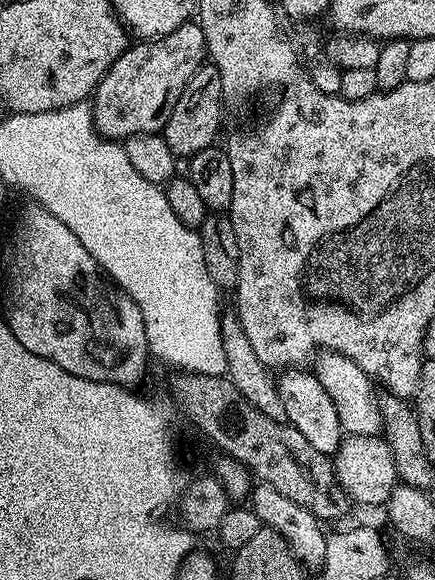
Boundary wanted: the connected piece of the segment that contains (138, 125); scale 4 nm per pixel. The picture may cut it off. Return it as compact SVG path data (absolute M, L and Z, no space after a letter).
M188 23L177 27L177 31L169 31L164 37L153 37L132 44L109 67L109 71L101 79L101 83L93 94L93 112L95 114L95 130L102 137L110 137L112 141L122 142L138 133L159 133L169 119L169 111L177 107L177 99L181 99L181 91L189 83L191 76L204 64L205 35L197 23Z

